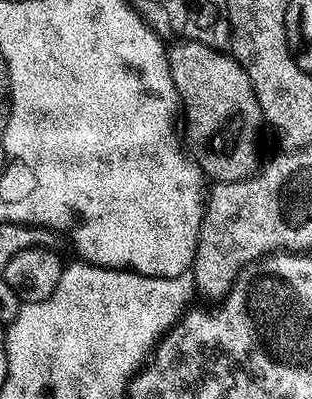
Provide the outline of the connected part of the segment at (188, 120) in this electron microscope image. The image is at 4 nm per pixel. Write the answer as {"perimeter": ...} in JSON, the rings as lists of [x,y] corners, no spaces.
{"perimeter":[[[183,41],[172,45],[175,46],[167,49],[167,62],[175,84],[175,95],[181,106],[181,141],[186,152],[204,178],[212,182],[240,181],[251,176],[257,168],[255,141],[251,136],[254,135],[255,128],[261,125],[263,112],[249,83],[249,75],[245,75],[234,56],[226,52],[210,49],[208,45],[196,41]]]}

